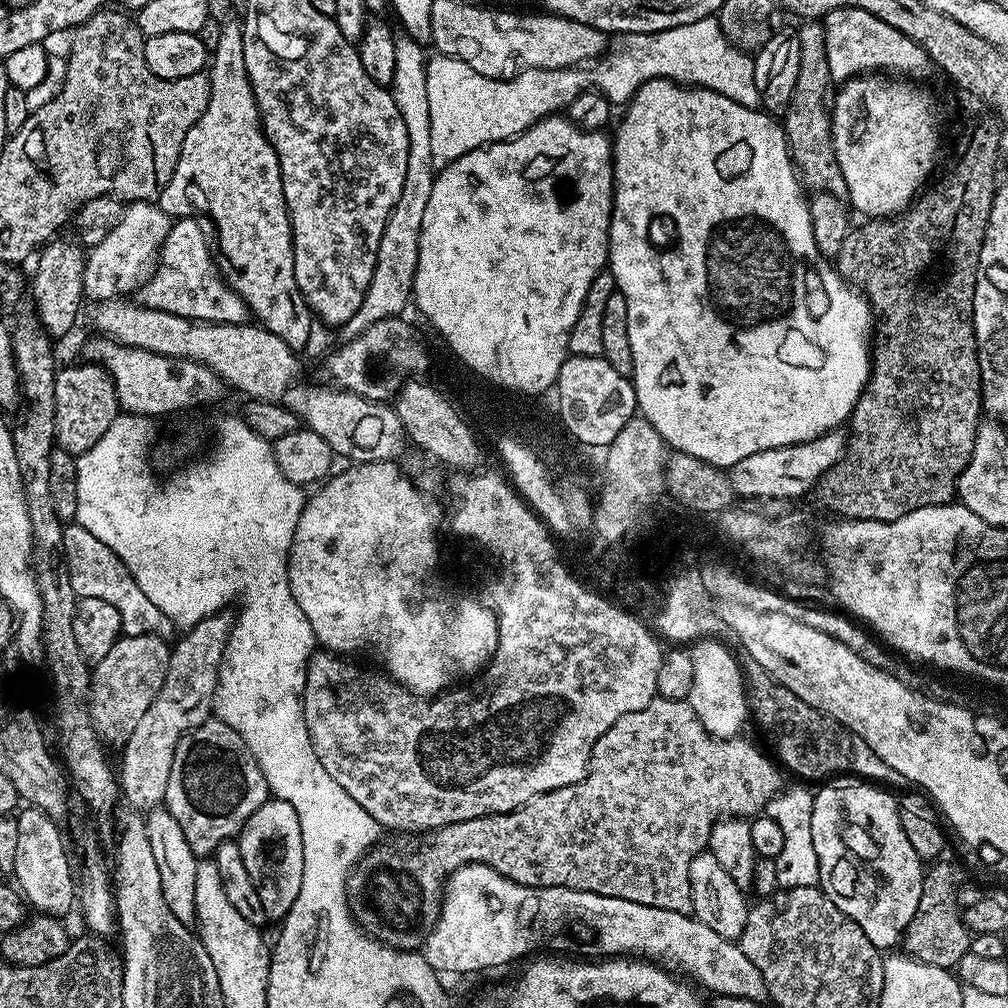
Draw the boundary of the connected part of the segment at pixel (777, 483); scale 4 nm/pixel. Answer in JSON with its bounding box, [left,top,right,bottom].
[730,431,846,500]

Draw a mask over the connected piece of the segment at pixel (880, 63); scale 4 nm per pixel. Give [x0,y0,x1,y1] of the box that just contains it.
[822,8,930,82]

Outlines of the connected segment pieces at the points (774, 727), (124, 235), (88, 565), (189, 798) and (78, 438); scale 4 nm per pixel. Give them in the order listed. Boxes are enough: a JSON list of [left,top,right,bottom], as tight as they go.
[[746,662,905,786],[84,200,174,302],[62,522,174,637],[163,718,268,858],[54,362,121,457]]

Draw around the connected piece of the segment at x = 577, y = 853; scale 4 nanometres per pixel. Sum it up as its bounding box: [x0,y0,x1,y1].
[348,698,782,950]

